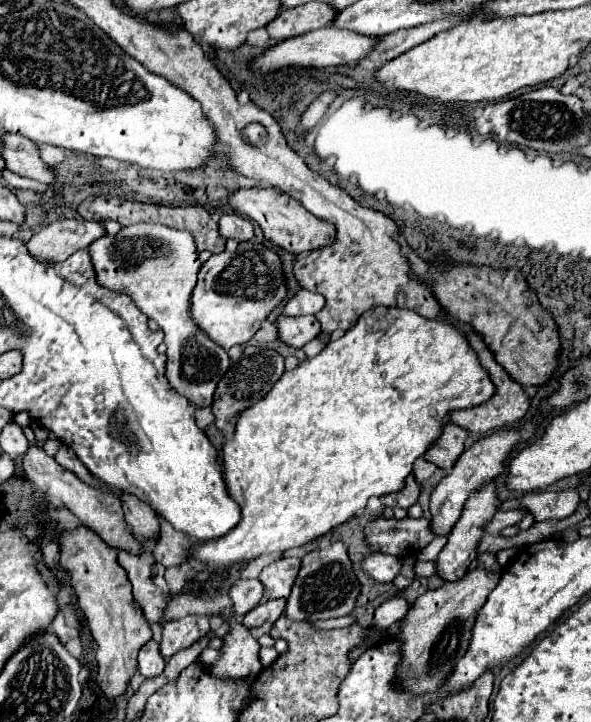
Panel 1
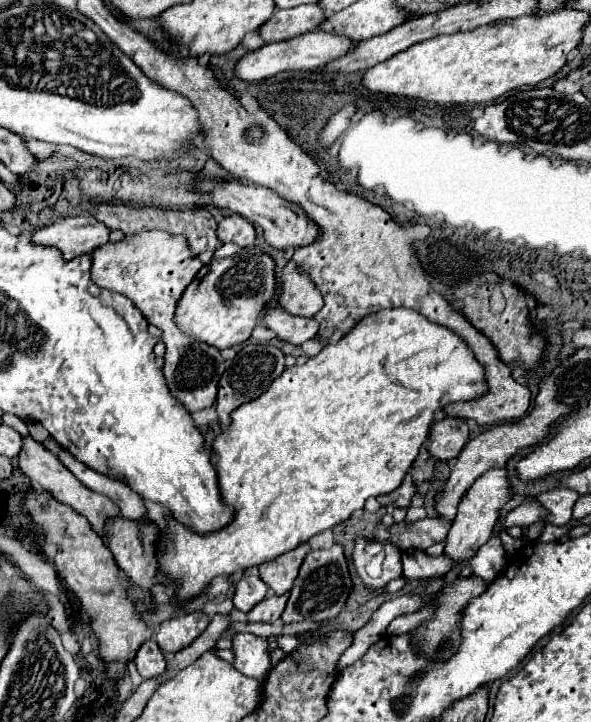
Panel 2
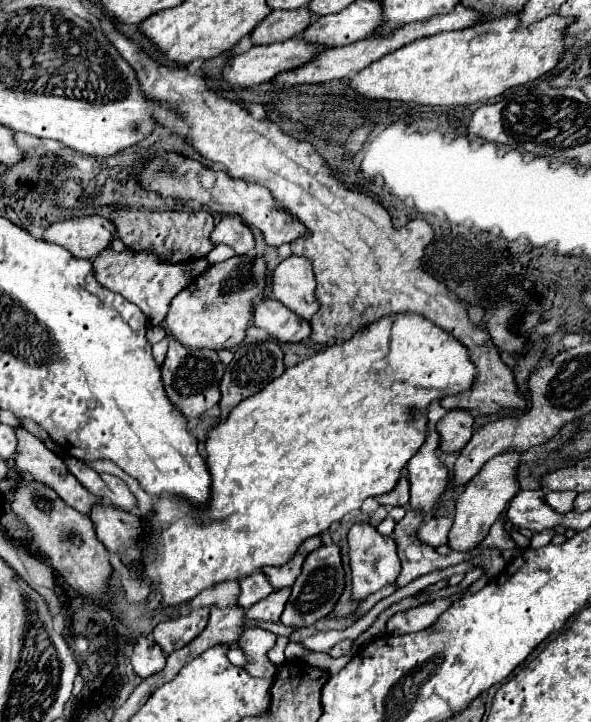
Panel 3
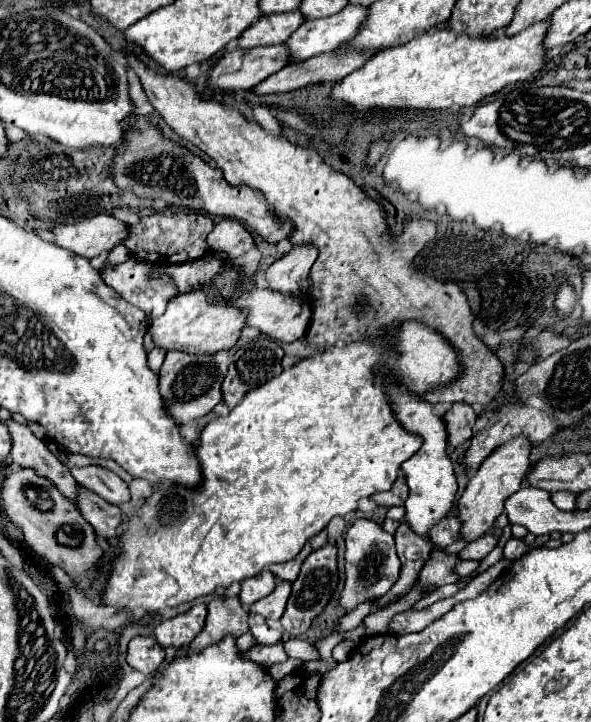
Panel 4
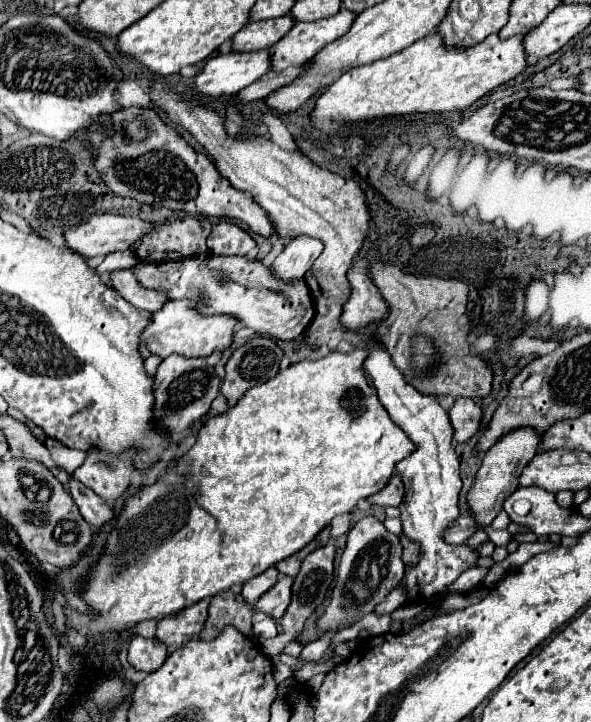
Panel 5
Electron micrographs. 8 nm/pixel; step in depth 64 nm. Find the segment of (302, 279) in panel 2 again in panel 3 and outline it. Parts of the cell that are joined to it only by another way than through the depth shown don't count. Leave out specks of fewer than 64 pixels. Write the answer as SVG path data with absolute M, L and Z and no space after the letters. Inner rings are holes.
M290 256L282 260L270 276L272 296L292 308L298 316L310 320L318 310L314 298L316 280L312 274L312 262L304 256Z

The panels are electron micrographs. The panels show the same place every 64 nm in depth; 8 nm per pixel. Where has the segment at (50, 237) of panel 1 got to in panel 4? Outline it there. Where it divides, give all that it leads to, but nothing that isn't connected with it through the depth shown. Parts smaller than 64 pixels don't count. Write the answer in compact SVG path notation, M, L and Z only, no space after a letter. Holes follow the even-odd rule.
M96 214L90 220L56 226L54 234L58 246L90 260L98 254L110 252L118 244L124 244L128 238L126 230L126 222L110 214Z

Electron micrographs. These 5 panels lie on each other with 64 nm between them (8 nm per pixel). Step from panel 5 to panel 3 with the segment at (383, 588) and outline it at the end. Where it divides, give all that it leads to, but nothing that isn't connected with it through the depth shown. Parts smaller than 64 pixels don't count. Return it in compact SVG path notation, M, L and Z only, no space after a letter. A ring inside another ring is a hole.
M358 522L348 532L350 548L350 572L352 572L352 600L360 602L366 596L382 590L388 584L394 584L400 574L400 560L396 556L396 542L390 536L382 536L372 524Z

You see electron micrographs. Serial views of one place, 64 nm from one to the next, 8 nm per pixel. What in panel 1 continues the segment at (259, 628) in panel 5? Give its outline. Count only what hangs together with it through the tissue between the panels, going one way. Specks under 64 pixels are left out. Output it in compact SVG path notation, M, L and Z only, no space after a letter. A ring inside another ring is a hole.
M224 612L224 618L230 622L232 632L224 638L222 658L212 664L212 672L220 678L246 678L246 676L258 676L260 670L264 670L264 664L260 664L260 644L252 636L248 628L234 622L228 612Z

